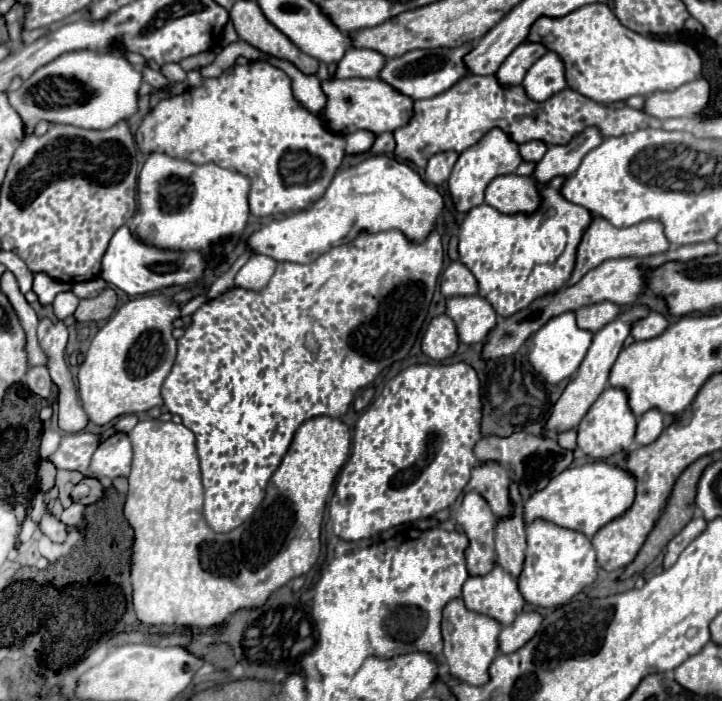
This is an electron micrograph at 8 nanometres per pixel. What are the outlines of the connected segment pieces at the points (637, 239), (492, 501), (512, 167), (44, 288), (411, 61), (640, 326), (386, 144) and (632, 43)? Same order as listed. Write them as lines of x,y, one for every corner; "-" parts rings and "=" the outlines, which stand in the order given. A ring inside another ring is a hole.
594,215
592,225
588,227
588,231
584,233
584,239
580,241
580,247
576,253
576,267
574,267
574,273
572,273
570,281
566,283
566,287
576,285
590,269
598,267
600,263
604,263
608,259
648,257
648,255
658,255
660,251
668,251
668,249
670,249
670,243
668,243
668,239
664,239
664,227
660,227
660,223
656,223
656,221
644,221
644,223
638,223
636,227
618,229
612,223
608,223
604,217
=
482,463
474,467
468,489
478,491
498,519
512,515
514,505
510,501
510,479
504,467
498,467
496,463
=
490,129
476,145
472,145
460,153
460,157
452,169
452,175
448,179
448,189
452,193
456,209
460,213
468,213
472,207
484,203
486,185
496,175
508,175
508,173
516,171
516,167
520,163
522,163
522,157
518,151
518,143
512,141
512,137
508,133
504,133
502,129
=
36,275
34,291
38,293
38,299
42,305
48,305
54,301
54,297
62,291
72,291
70,283
56,283
54,279
48,279
48,275
=
464,43
460,47
438,47
438,49
418,49
410,51
402,57
394,57
386,63
384,71
380,73
380,79
396,87
400,93
412,97
412,99
428,99
434,95
444,93
454,83
458,83
462,77
470,75
468,67
464,65
464,55
472,49
470,43
=
650,313
646,319
638,321
636,325
632,325
632,337
636,341
646,341
646,339
654,339
658,335
662,335
668,327
668,321
664,315
660,313
=
384,133
380,137
376,137
370,153
374,155
394,155
394,147
396,147
396,141
394,141
394,133
=
602,3
580,7
580,11
572,11
564,19
538,19
532,25
528,41
544,43
560,55
566,65
568,87
608,105
626,101
632,95
674,91
702,73
702,59
694,47
684,41
642,37
624,27
612,9

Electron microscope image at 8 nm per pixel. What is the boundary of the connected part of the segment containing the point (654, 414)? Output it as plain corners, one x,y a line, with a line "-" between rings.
648,411
648,415
642,415
638,419
638,429
636,429
636,445
644,447
644,445
650,445
654,443
660,433
664,429
664,423
662,423
662,415
660,411

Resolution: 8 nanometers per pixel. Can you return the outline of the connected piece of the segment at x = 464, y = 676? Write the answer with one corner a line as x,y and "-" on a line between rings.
454,599
444,607
444,619
442,619
442,637
444,637
444,661
450,669
450,675
460,679
468,685
484,685
488,683
488,667
498,655
498,635
502,625
488,617
474,611
468,611
464,607
462,599

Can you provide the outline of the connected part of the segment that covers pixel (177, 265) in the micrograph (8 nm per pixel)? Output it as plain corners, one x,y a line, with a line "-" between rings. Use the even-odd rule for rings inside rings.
122,225
112,235
108,249
102,257
100,279
104,279
108,285
122,289
130,297
134,297
134,295
152,293
170,285
188,285
194,279
202,277
204,269
214,263
216,261
210,261
198,251
160,251
158,247
148,247
146,243
140,243
136,237
132,237
128,227

